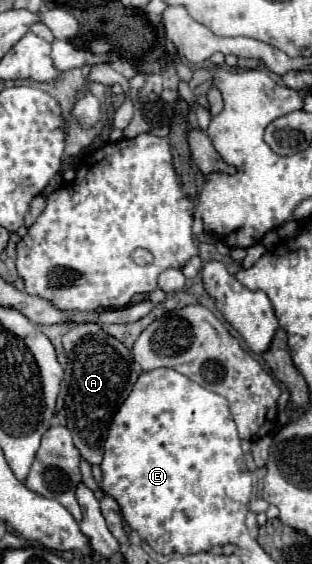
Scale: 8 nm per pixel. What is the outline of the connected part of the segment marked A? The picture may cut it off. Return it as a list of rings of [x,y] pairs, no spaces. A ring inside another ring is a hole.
[[[98,323],[74,325],[62,337],[62,345],[68,357],[68,395],[64,401],[68,429],[82,459],[90,465],[100,465],[112,419],[132,391],[138,373],[132,367],[132,355],[126,345],[108,335]]]

